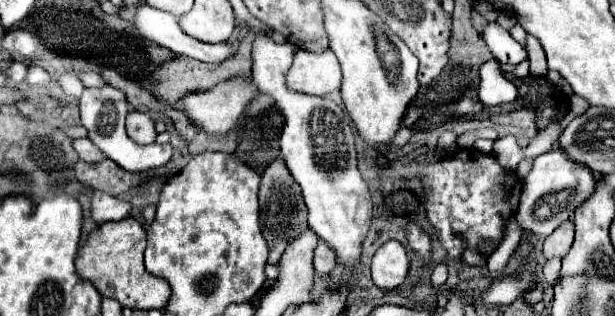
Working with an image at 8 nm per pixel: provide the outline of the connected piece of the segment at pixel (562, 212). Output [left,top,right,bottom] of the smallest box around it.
[517,147,597,237]

